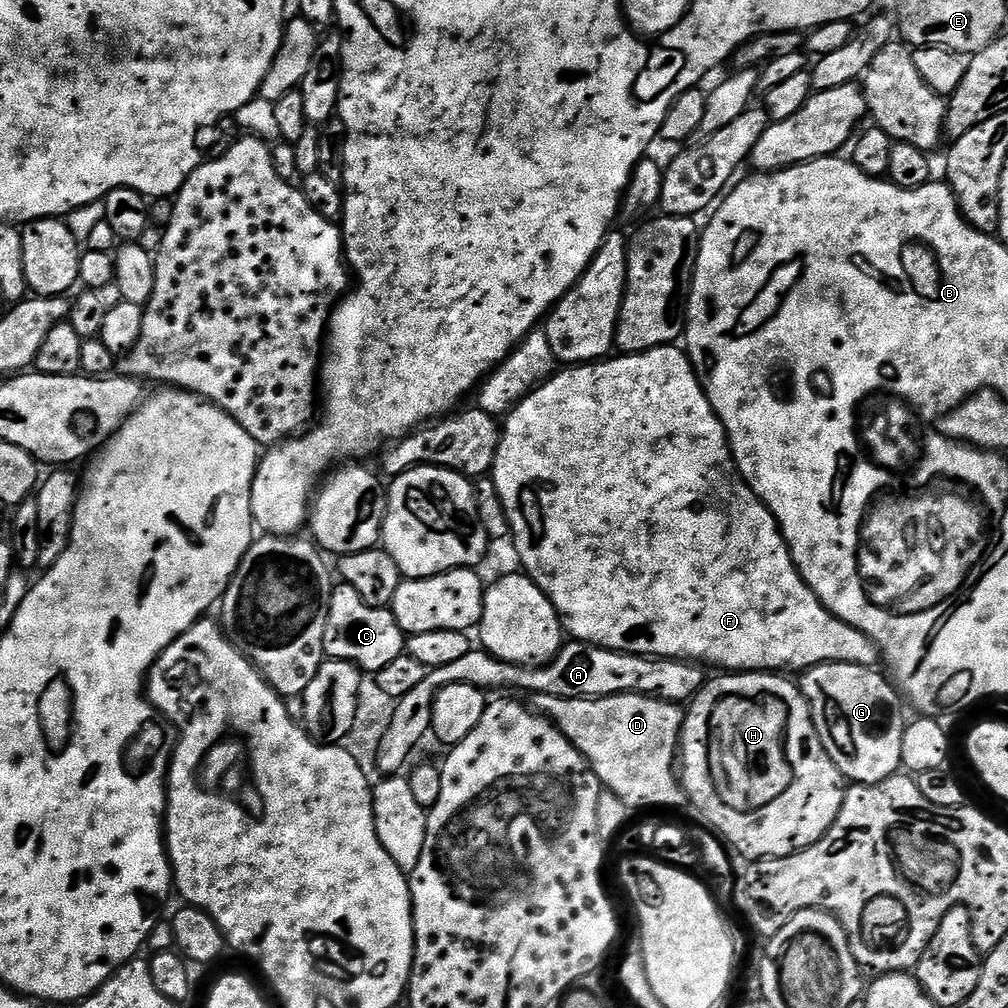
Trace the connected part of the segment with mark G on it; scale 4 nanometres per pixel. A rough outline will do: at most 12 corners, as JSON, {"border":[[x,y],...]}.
{"border":[[807,669],[798,687],[845,781],[901,771],[905,705],[883,671]]}

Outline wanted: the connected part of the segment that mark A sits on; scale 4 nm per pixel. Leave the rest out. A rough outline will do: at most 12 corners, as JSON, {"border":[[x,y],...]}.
{"border":[[565,643],[539,670],[483,650],[428,671],[376,747],[399,777],[451,684],[567,700],[688,702],[706,683],[687,660]]}

